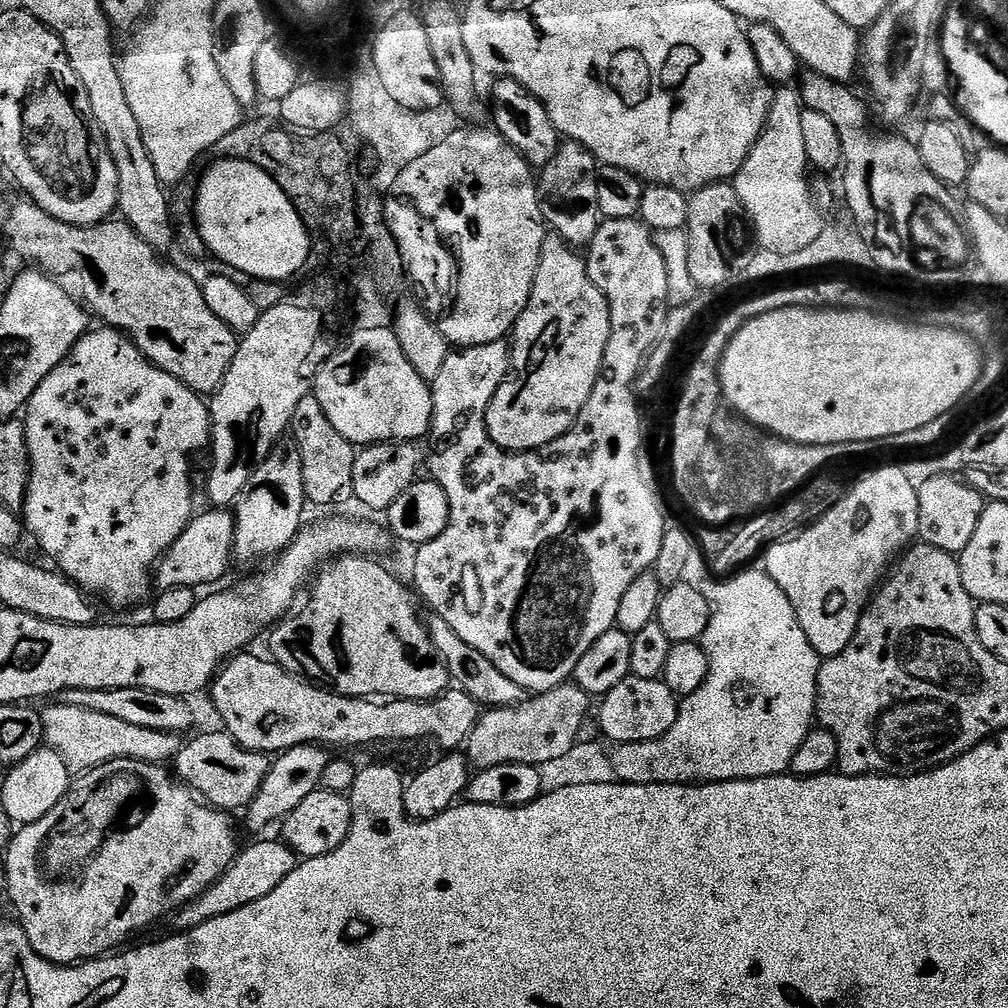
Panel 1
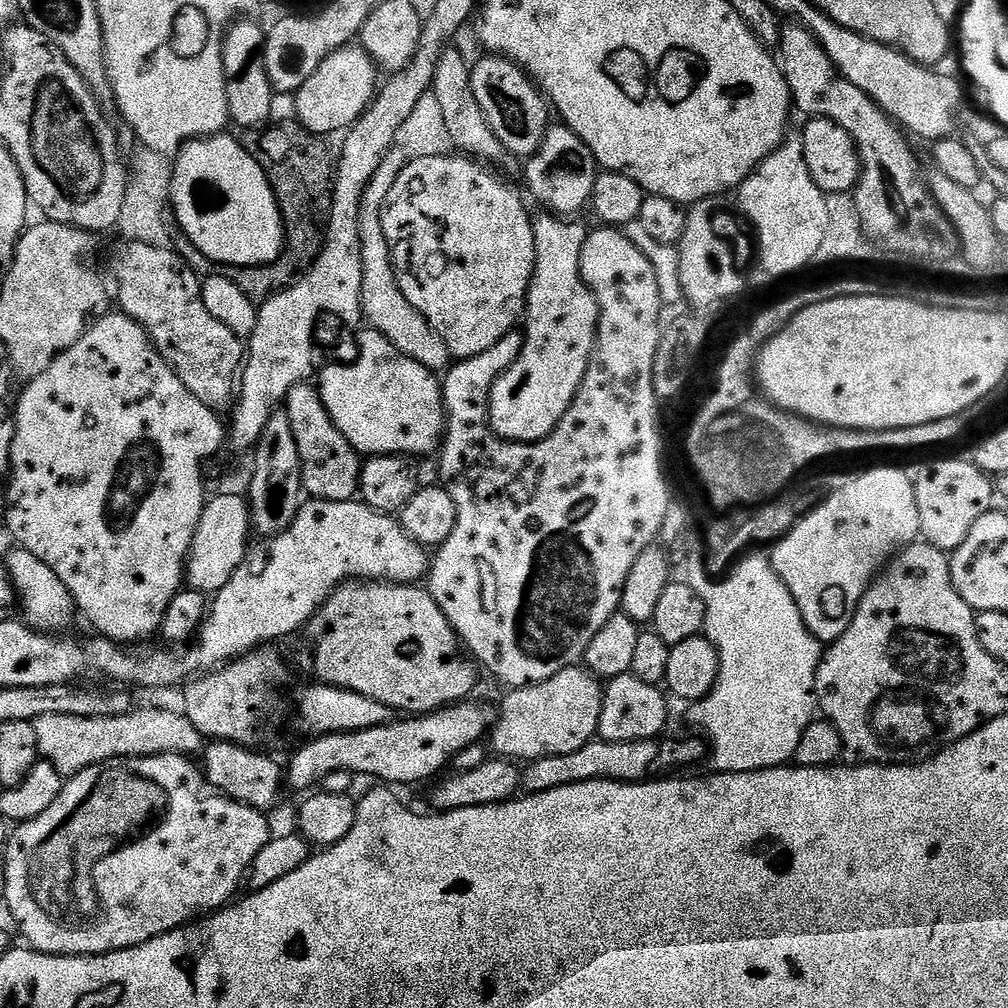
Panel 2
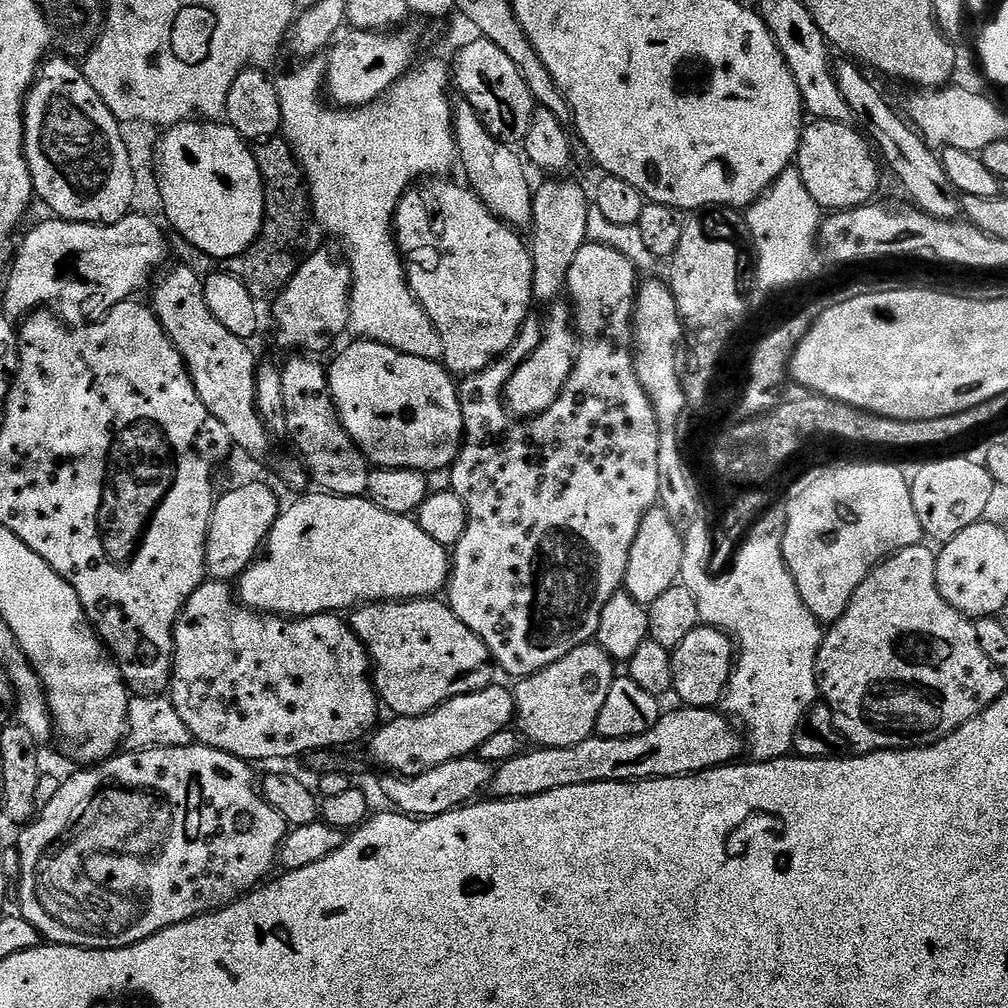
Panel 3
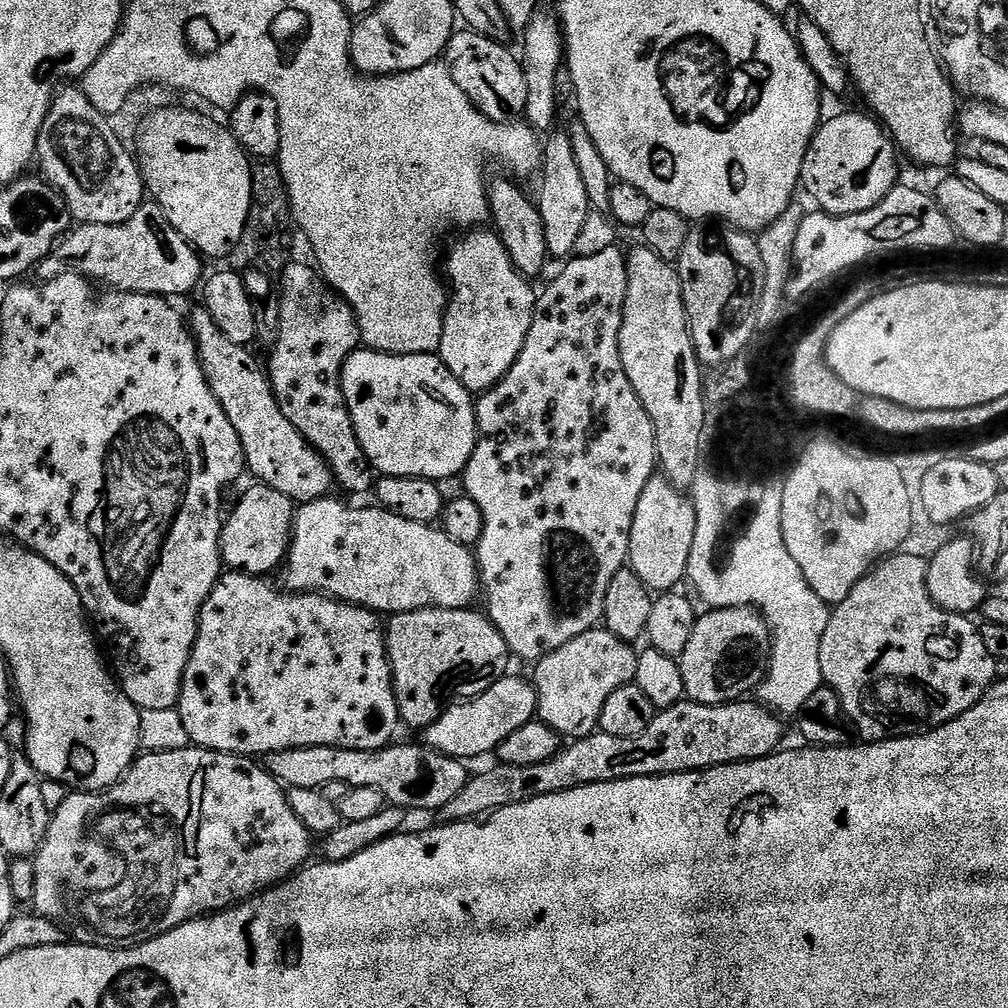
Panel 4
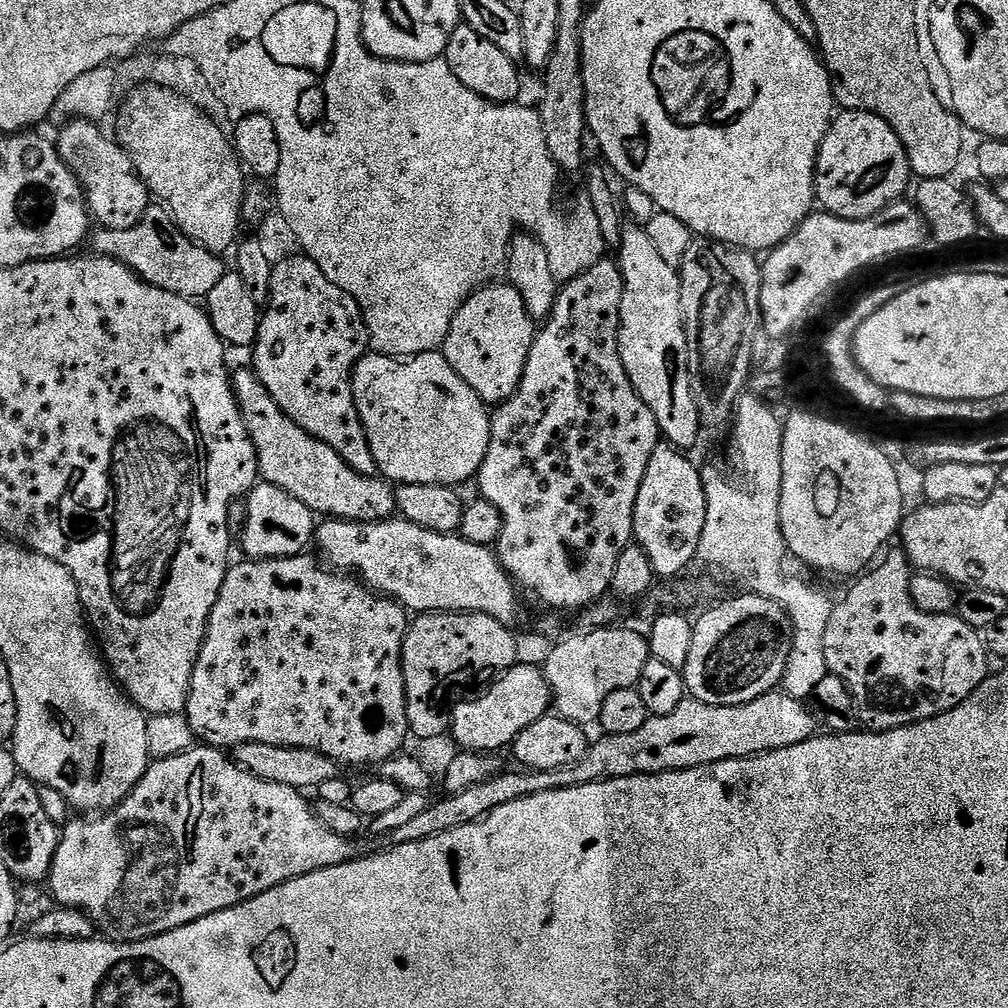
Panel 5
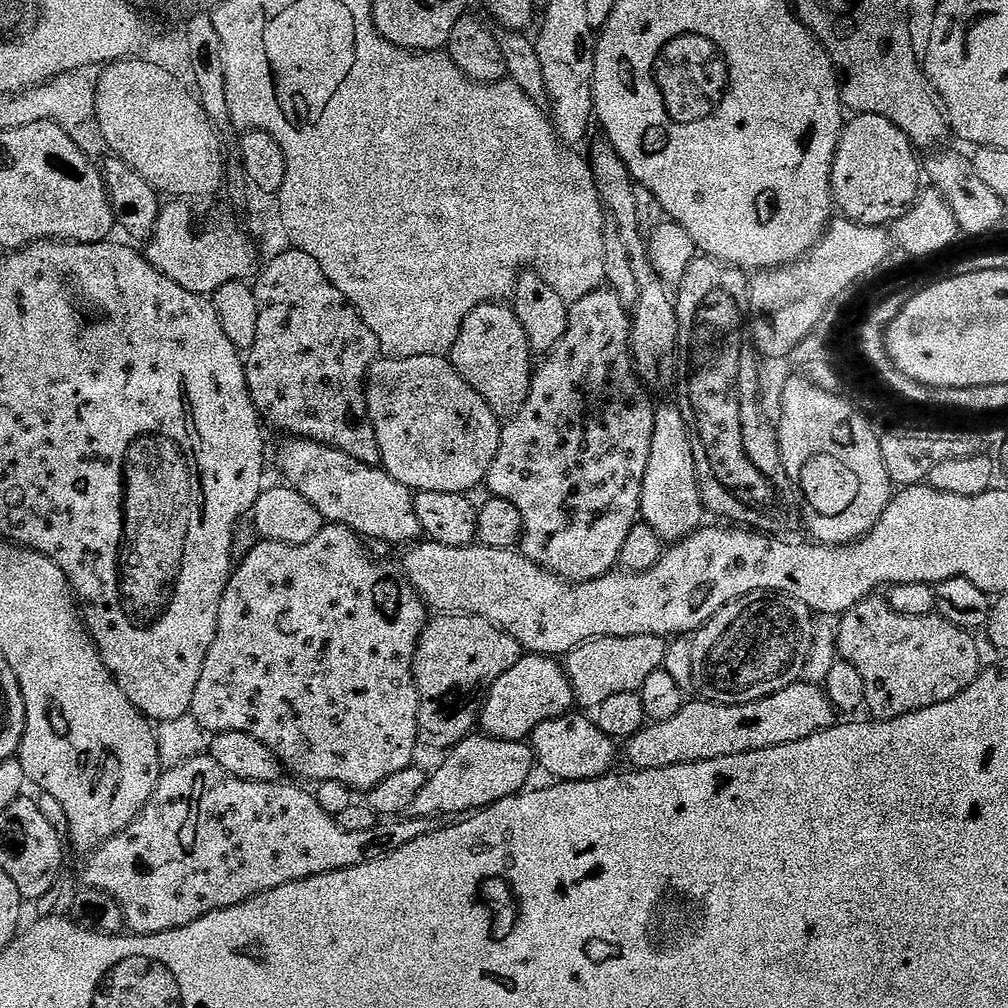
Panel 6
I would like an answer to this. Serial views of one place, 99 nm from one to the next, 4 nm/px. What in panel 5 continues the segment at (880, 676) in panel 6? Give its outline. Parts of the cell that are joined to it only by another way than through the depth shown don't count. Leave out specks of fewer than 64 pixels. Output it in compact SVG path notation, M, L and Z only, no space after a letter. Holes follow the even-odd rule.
M903 554L887 556L885 555L871 570L865 571L853 583L857 584L841 600L837 599L835 601L832 613L830 614L830 622L826 626L826 638L822 638L822 646L826 654L826 666L829 673L842 678L842 682L846 682L846 686L854 698L857 721L869 732L889 732L895 728L917 724L923 720L932 720L935 716L946 714L950 710L954 710L954 706L966 702L966 698L970 698L970 694L974 694L974 690L978 690L980 683L990 674L990 668L988 668L990 653L984 647L983 635L977 629L971 628L966 622L962 622L959 615L939 616L938 614L926 614L922 610L918 610L918 606L914 606L914 598L912 597L914 569L908 557Z

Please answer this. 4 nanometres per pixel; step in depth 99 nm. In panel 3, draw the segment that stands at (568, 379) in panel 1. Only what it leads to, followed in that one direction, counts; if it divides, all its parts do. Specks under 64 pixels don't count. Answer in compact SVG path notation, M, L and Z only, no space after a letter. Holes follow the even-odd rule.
M548 178L532 197L530 251L532 253L532 295L537 301L552 300L568 287L570 266L588 238L590 196L568 178ZM544 324L540 334L540 345L516 368L516 373L504 388L503 401L511 415L516 418L535 418L548 412L560 397L560 392L576 365L578 337L573 325Z

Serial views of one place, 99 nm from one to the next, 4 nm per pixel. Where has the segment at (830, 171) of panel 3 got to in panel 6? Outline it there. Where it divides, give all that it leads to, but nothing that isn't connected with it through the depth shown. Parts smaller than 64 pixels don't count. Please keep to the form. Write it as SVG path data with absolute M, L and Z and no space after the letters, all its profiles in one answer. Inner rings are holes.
M856 114L845 123L844 130L840 134L838 150L834 154L832 163L832 203L840 208L847 219L855 224L865 224L871 228L891 226L898 218L902 218L922 191L922 164L916 161L917 149L911 140L894 126L894 122L886 122L886 118L878 118L874 114L865 116Z

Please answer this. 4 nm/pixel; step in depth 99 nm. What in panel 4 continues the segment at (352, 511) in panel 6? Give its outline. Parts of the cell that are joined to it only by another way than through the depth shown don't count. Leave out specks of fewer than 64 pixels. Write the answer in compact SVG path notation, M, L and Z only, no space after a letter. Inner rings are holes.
M196 306L190 316L190 331L196 340L196 351L200 353L200 365L208 379L210 390L214 390L214 398L226 410L226 418L230 418L230 426L238 430L238 438L242 442L244 451L244 462L249 473L253 472L259 483L265 484L268 488L278 490L278 494L286 494L297 505L309 504L315 500L327 497L331 488L334 488L334 477L328 463L324 461L323 456L309 444L308 439L299 432L282 414L282 410L276 401L276 395L272 393L272 382L268 379L268 373L265 365L260 364L251 356L249 349L243 344L230 342L222 330L210 318L210 314L203 306Z

